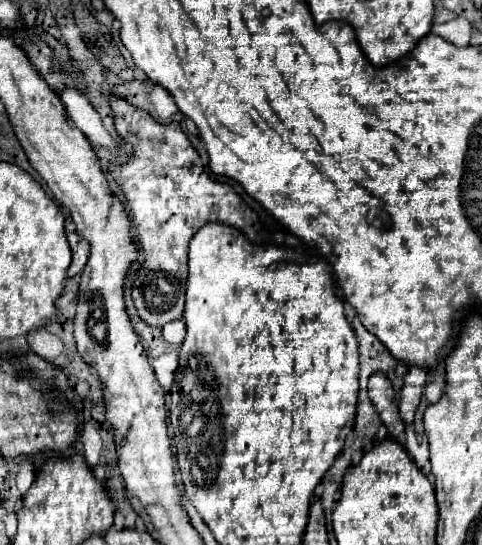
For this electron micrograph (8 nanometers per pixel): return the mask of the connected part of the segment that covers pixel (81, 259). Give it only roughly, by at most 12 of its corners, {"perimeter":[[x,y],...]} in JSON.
{"perimeter":[[76,232],[68,234],[72,264],[68,276],[76,276],[86,266],[88,242]]}

